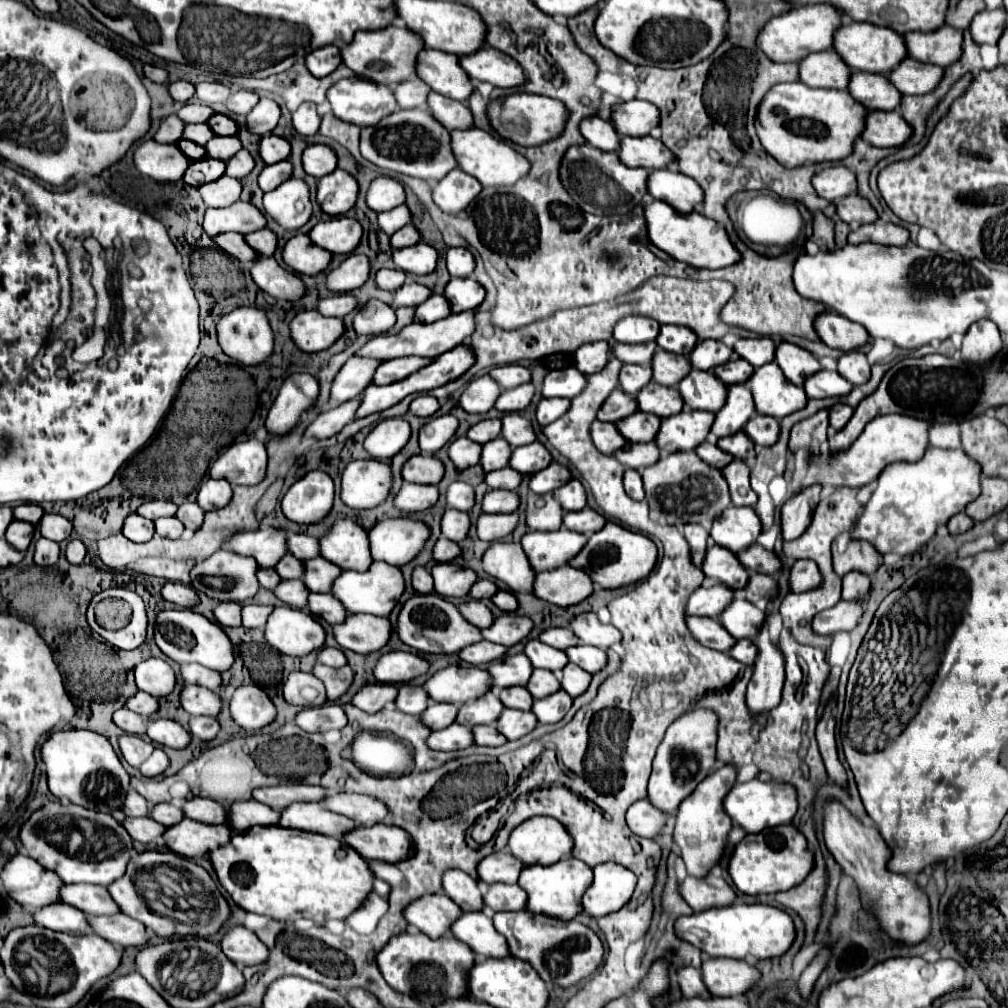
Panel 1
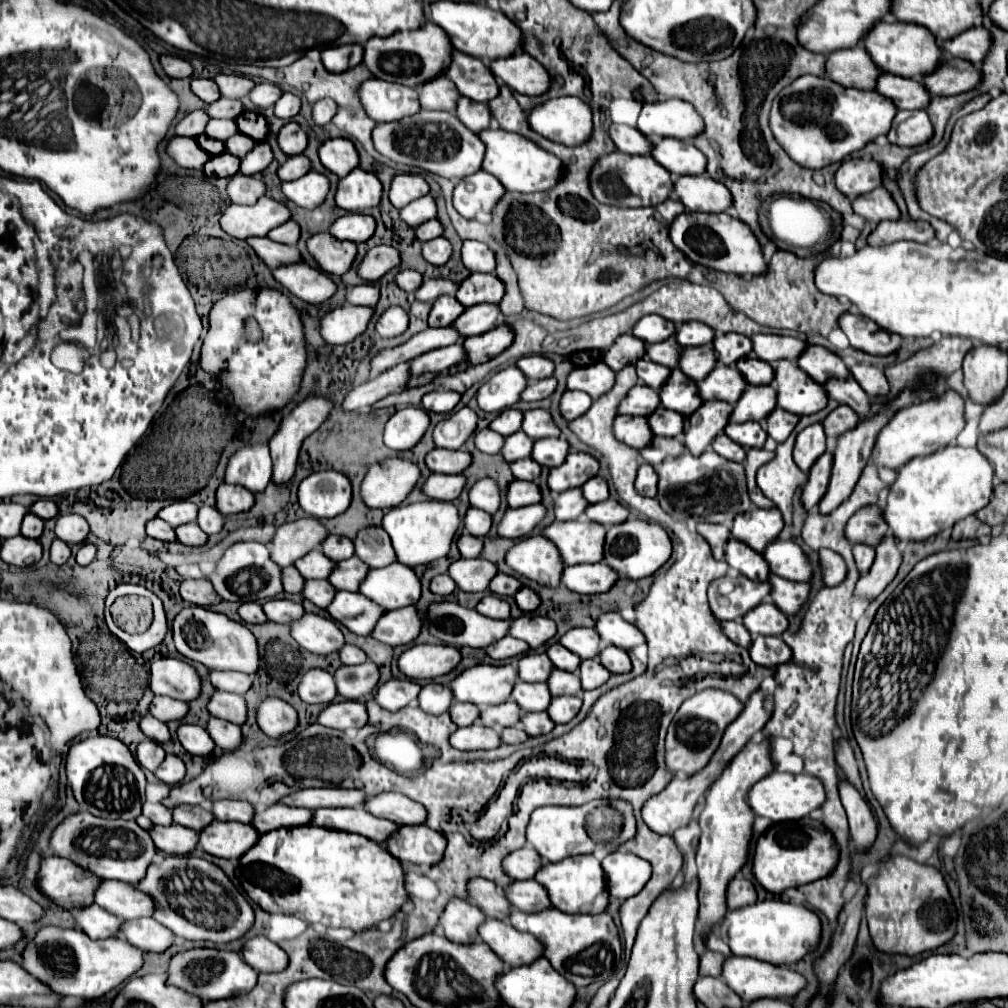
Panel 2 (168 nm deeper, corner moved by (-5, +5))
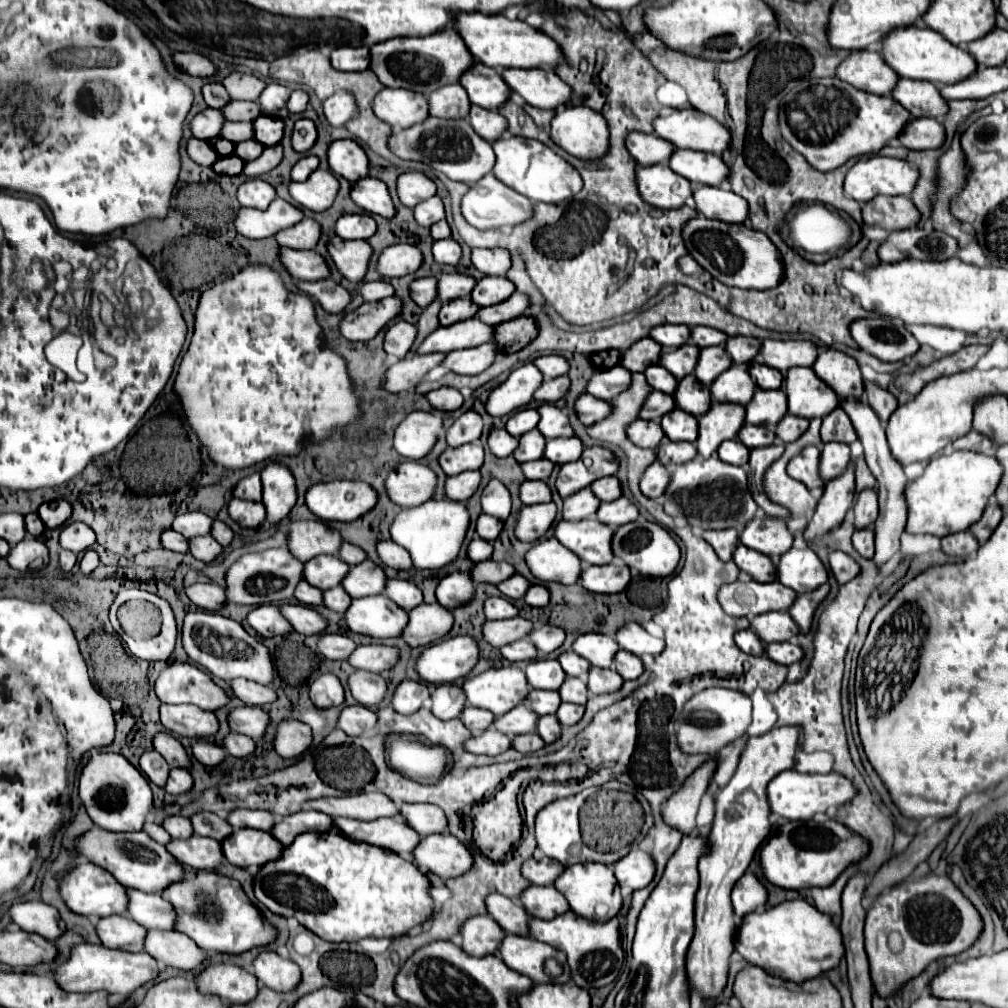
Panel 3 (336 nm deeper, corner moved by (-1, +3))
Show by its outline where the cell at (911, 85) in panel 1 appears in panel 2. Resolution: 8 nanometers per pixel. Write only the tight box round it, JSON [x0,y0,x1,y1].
[925,58,983,96]

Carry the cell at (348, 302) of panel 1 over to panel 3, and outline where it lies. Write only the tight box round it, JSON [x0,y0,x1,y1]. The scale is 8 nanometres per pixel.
[361,280,395,302]

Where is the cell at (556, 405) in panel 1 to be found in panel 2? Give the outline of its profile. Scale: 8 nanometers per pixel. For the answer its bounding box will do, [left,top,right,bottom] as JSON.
[561,390,593,422]

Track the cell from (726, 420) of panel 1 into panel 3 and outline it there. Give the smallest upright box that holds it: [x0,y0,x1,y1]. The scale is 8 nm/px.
[745,388,785,428]

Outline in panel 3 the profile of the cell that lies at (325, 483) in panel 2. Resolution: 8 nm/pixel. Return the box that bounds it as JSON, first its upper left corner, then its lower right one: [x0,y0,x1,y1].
[305,480,377,522]

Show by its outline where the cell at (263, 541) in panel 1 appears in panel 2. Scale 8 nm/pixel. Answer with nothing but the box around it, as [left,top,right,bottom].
[271,518,327,568]

